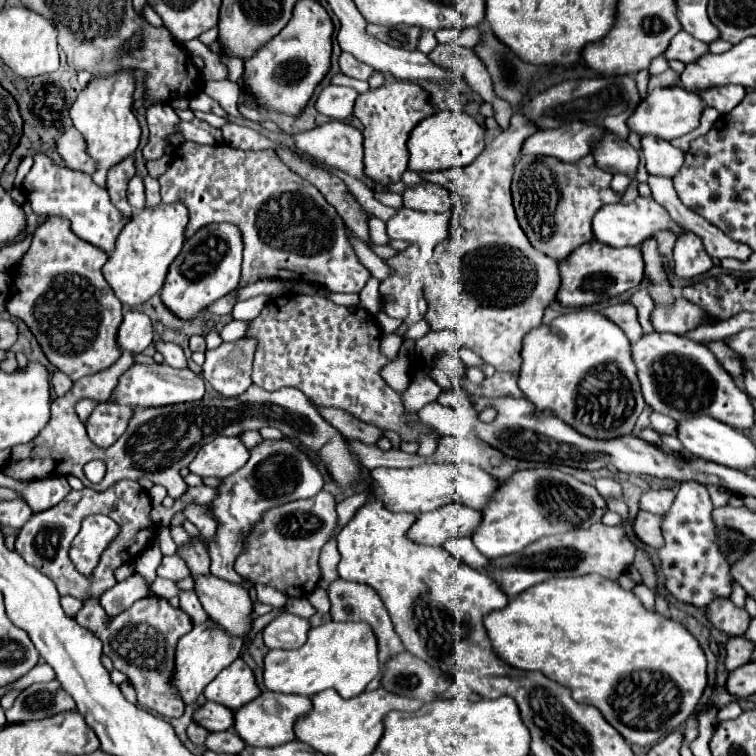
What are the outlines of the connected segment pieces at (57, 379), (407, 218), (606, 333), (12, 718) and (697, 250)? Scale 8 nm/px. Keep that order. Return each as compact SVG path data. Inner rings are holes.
M56 371L56 373L52 375L52 385L54 385L56 395L60 397L60 395L64 395L64 393L72 387L72 381L70 381L70 379L68 379L68 375L64 375L62 371Z
M398 209L398 213L386 223L392 239L404 239L412 243L440 243L450 237L452 213L424 213L414 209Z
M578 309L556 317L548 327L532 329L524 335L520 355L524 363L520 369L518 387L538 409L552 409L560 419L588 437L612 439L632 433L636 419L646 403L640 393L640 381L636 377L630 341L624 337L624 331L618 325L612 325L612 321L608 321L608 317L604 317L600 311Z
M56 681L36 683L18 695L12 709L6 711L6 719L8 723L36 721L74 709L76 703L72 701L72 697L68 697L68 693L64 693L64 689L60 689Z
M684 233L684 237L676 239L674 245L674 271L678 277L692 279L696 275L706 273L712 267L712 259L702 247L700 237L694 233Z

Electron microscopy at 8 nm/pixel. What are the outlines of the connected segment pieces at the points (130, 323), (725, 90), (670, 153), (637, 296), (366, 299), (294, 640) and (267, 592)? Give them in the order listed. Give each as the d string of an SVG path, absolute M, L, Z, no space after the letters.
M130 309L124 313L124 321L118 329L118 343L124 351L142 353L152 343L152 323L146 313Z
M714 87L702 93L704 93L700 95L702 101L724 115L724 113L730 113L744 99L746 89L744 87Z
M642 137L642 151L648 173L656 177L672 179L684 163L684 153L660 137Z
M647 289L637 290L630 298L631 303L638 311L638 321L641 324L644 334L650 334L655 331L650 316L654 308L654 302L651 299Z
M372 277L372 279L368 279L366 287L360 291L360 301L362 301L364 309L368 309L370 313L378 313L378 299L380 299L378 281Z
M282 613L264 629L264 643L268 649L296 649L306 643L310 621Z
M256 585L256 591L258 591L258 601L274 605L274 607L284 607L288 601L286 593L280 593L278 589L272 589L268 585Z

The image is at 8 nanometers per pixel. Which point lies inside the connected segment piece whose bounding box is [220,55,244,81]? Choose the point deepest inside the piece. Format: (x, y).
(235, 65)

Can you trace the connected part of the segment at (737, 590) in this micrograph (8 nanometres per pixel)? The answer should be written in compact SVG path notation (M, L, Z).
M732 581L732 593L730 593L730 601L738 607L744 607L744 601L746 601L746 591L744 587L740 587L740 583Z

